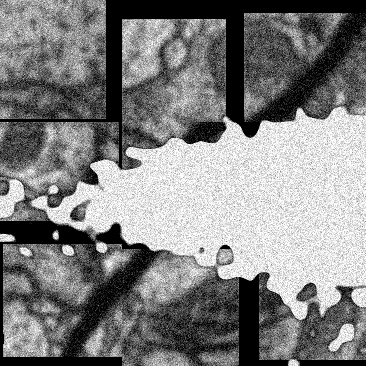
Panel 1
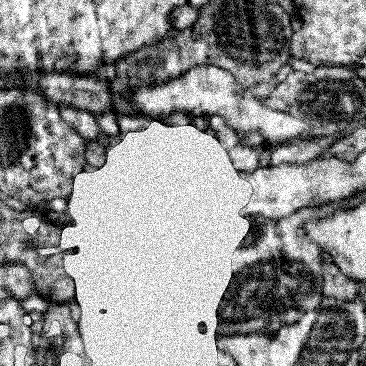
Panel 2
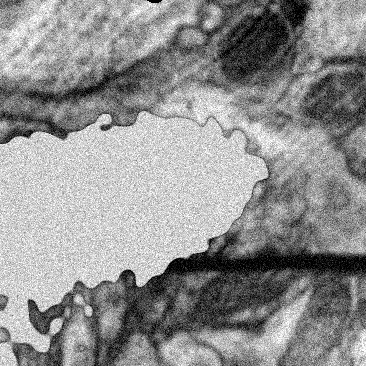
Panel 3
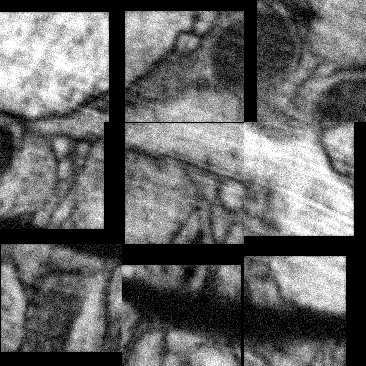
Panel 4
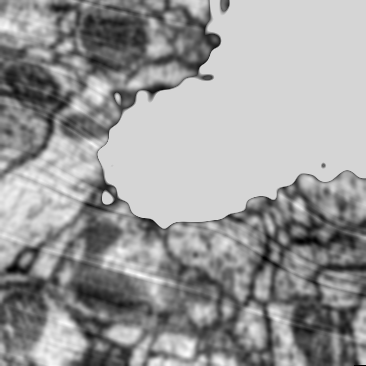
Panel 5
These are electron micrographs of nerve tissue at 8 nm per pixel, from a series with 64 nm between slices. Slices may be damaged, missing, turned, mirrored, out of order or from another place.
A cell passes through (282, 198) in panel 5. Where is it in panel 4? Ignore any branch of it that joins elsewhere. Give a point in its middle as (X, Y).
(65, 207)

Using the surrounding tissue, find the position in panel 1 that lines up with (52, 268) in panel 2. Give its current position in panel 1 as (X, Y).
(71, 274)

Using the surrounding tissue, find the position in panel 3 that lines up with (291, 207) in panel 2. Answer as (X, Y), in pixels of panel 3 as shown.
(299, 229)

